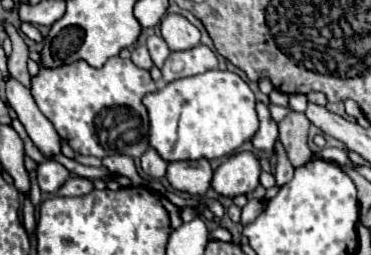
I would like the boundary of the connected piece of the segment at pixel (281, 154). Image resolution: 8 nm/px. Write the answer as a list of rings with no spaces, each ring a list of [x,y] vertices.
[[[280,142],[276,144],[276,154],[278,154],[278,164],[276,164],[276,172],[274,172],[274,176],[276,176],[276,186],[284,186],[286,182],[292,180],[292,176],[294,176],[294,166],[292,166],[290,160],[286,158],[286,152],[282,150],[282,144],[280,144]]]

